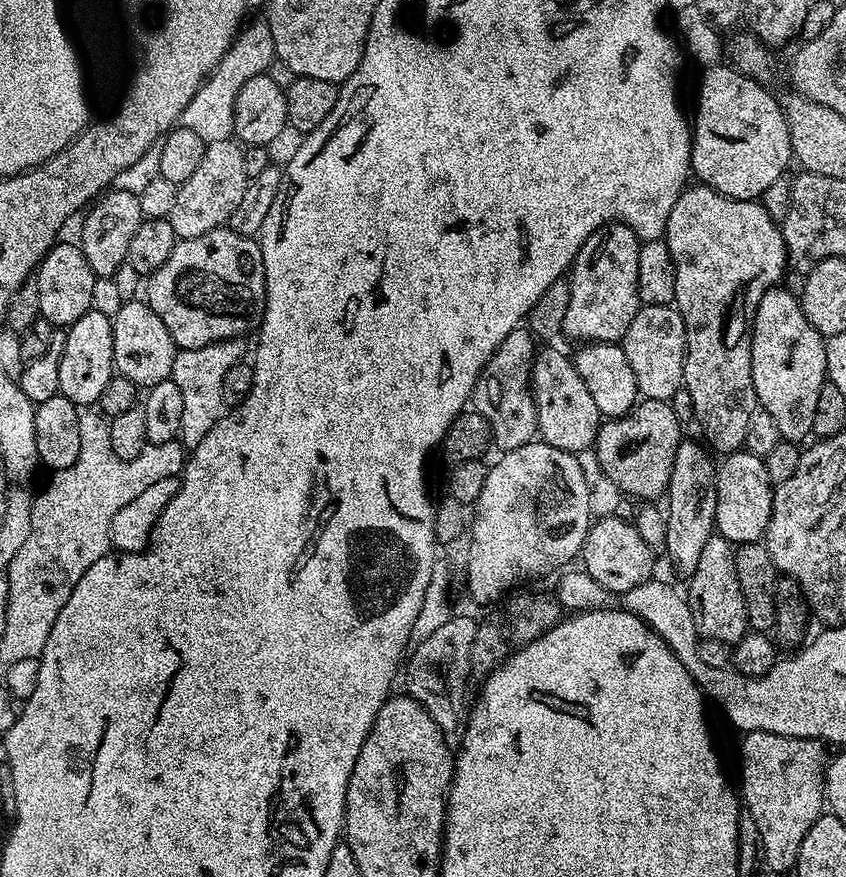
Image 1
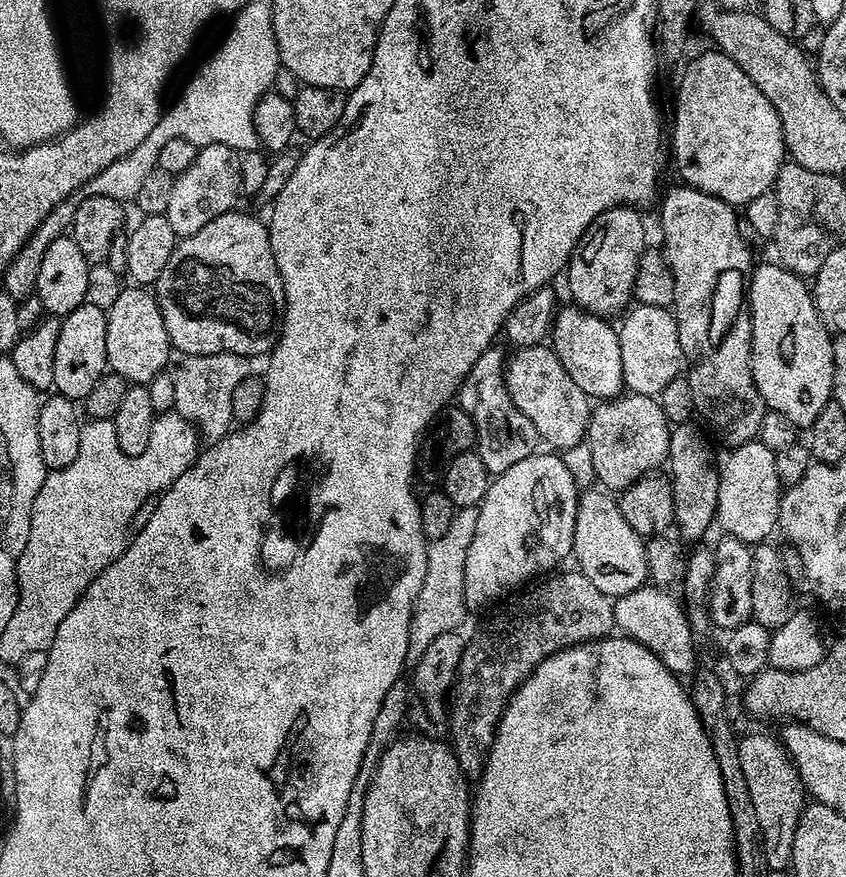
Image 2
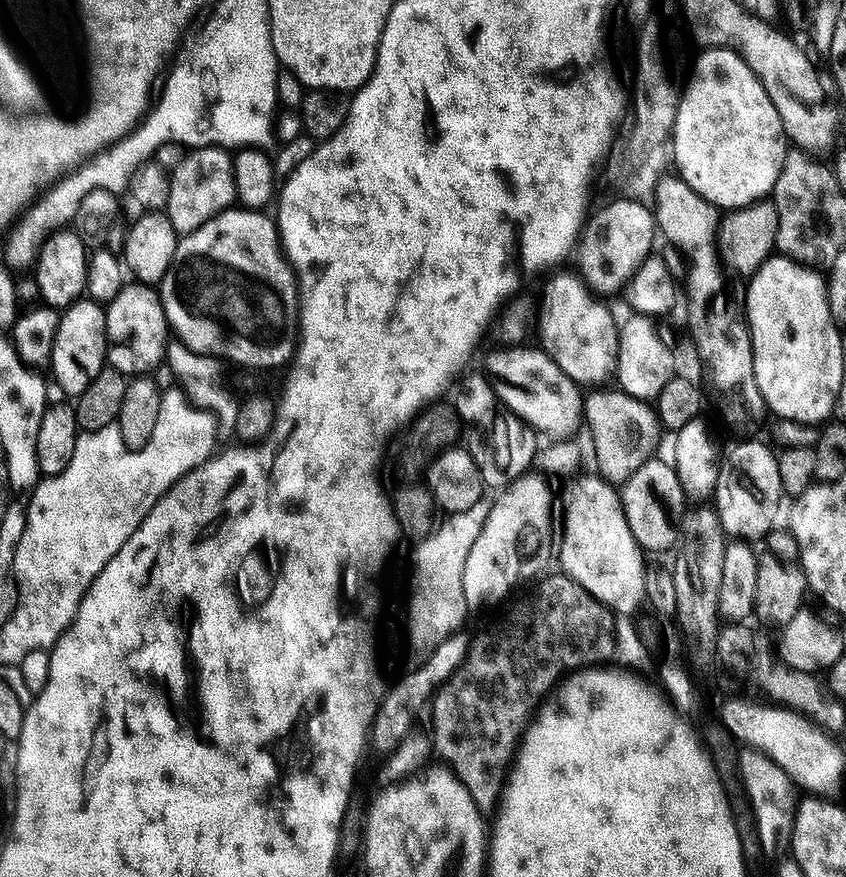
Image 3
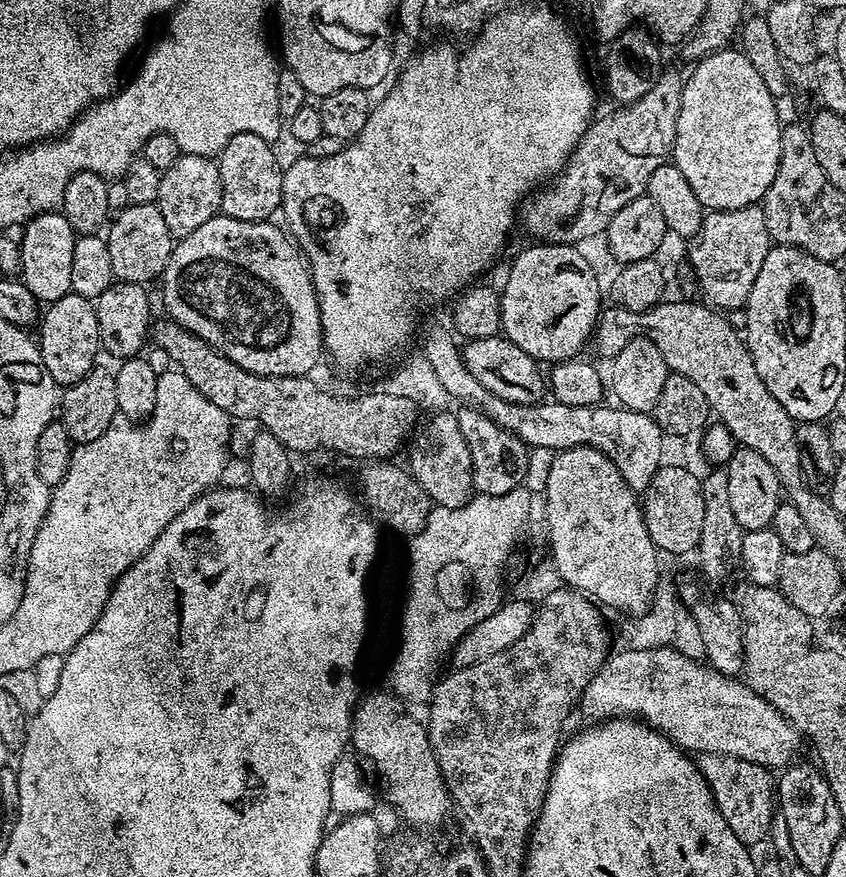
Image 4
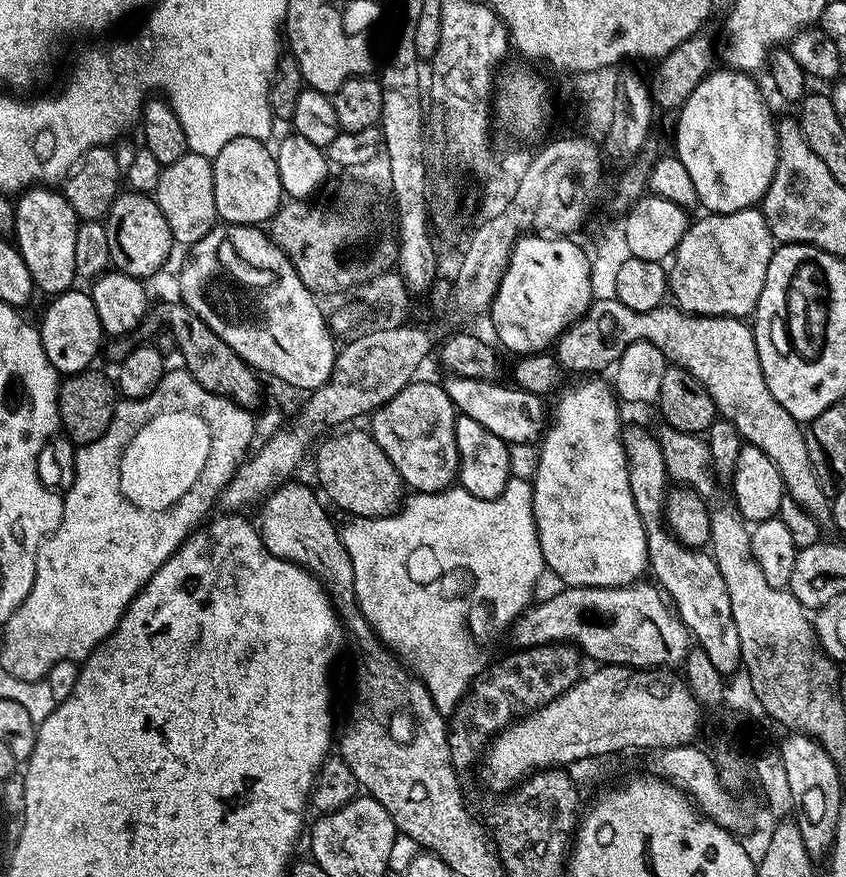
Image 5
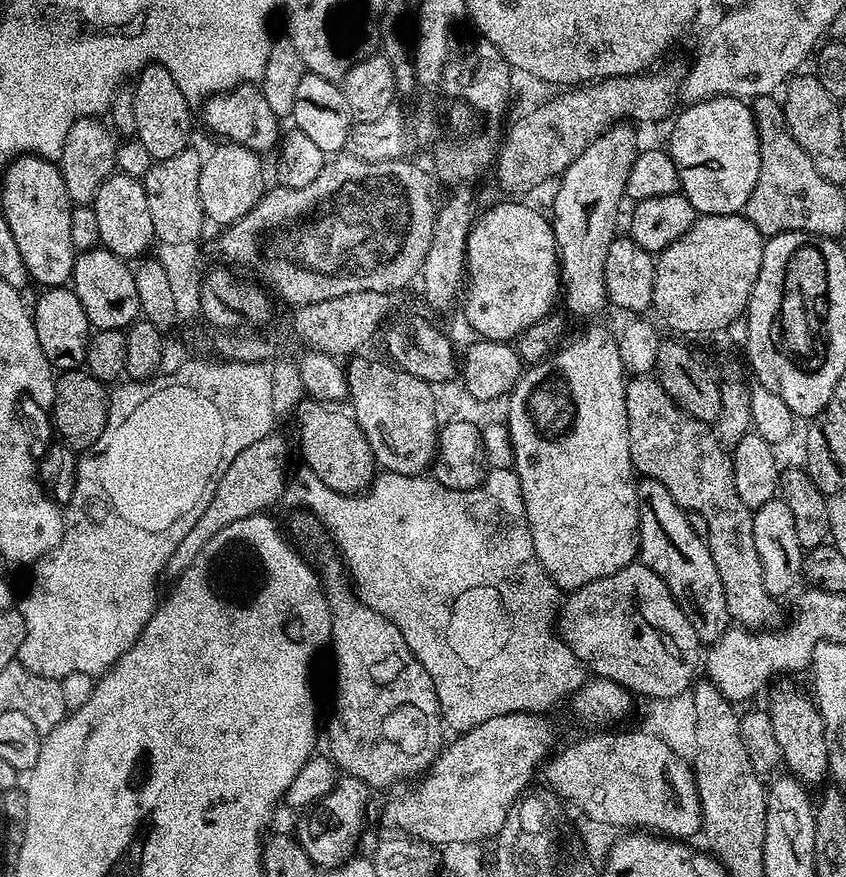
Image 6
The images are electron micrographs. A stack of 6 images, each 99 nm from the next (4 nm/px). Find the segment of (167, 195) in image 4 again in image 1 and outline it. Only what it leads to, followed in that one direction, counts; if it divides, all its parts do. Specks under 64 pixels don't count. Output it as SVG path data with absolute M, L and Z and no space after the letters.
M235 139L207 141L201 164L194 169L192 177L177 187L174 206L167 216L170 226L174 226L177 240L198 238L210 230L225 227L231 221L228 219L239 210L250 184L244 154L245 149Z

